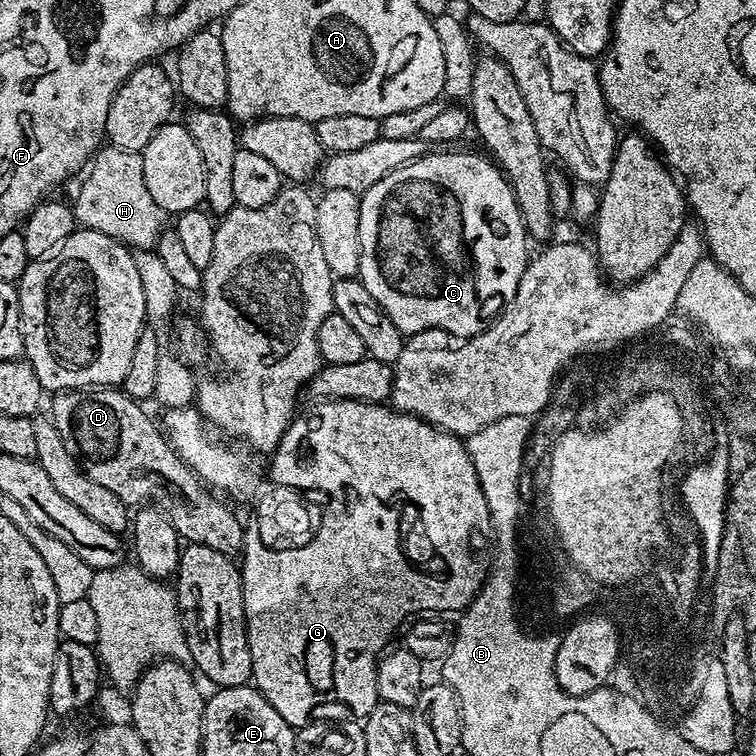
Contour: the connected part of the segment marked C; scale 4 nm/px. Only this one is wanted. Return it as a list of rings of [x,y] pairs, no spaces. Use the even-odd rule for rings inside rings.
[[[432,150],[396,167],[382,178],[382,182],[374,182],[374,186],[360,196],[358,279],[401,334],[440,328],[464,338],[477,327],[480,307],[487,300],[501,296],[501,301],[507,302],[514,298],[530,259],[530,240],[507,176],[491,159],[488,160],[472,152]]]

